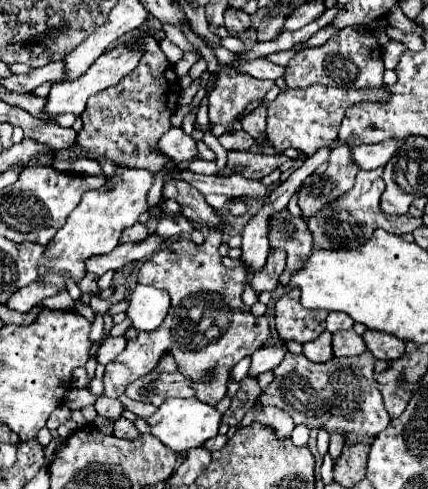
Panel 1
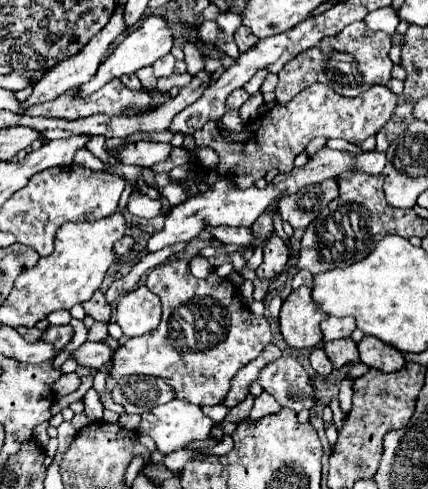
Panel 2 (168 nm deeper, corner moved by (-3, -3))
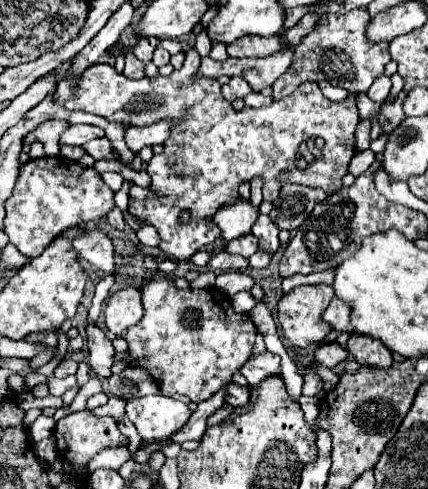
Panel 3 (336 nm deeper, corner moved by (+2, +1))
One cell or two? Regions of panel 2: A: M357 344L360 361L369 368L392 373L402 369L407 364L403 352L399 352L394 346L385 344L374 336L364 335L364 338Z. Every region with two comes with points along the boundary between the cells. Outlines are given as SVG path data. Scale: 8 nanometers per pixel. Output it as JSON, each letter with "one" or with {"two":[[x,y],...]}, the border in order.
{"A":"one"}

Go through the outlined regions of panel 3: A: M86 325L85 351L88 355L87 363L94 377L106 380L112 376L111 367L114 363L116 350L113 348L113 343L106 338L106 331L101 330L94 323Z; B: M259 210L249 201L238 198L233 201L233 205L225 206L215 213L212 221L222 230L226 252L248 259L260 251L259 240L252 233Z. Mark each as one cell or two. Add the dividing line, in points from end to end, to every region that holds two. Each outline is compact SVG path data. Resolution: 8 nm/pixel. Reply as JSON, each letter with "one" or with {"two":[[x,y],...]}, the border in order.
{"A":"one","B":{"two":[[251,233],[249,232],[224,244]]}}

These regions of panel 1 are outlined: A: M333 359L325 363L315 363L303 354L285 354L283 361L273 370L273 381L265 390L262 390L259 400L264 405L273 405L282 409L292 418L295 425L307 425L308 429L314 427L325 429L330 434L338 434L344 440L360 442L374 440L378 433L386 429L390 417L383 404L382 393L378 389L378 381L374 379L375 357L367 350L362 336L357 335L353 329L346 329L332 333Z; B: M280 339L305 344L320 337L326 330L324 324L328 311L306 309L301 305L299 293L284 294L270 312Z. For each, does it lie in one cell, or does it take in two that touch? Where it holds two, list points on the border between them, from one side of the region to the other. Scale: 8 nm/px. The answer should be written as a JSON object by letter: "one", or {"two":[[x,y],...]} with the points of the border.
{"A":{"two":[[366,350],[353,356],[333,356]]},"B":"one"}

